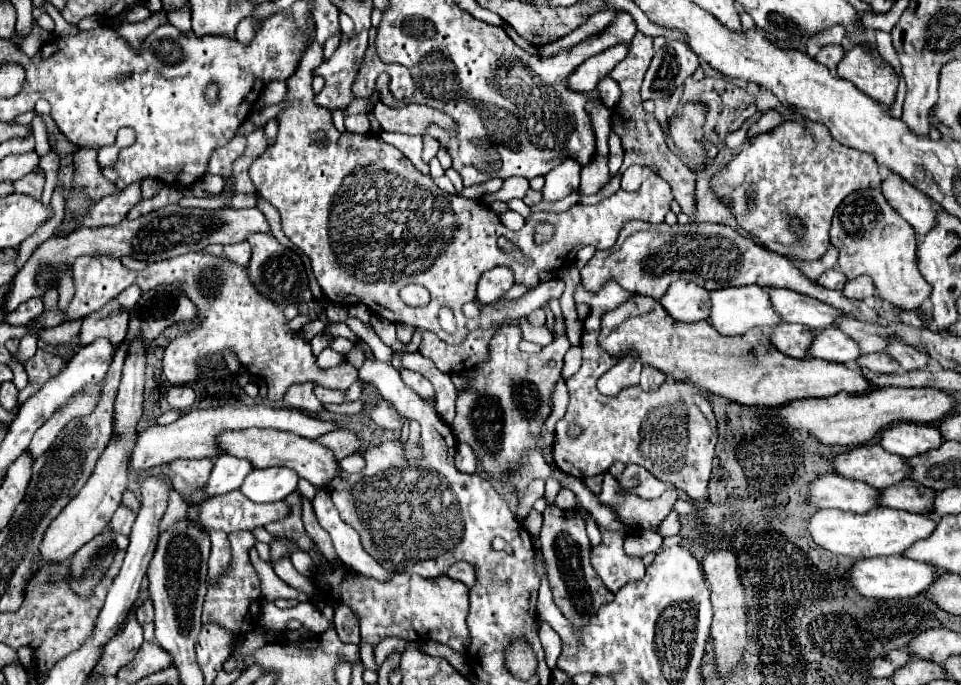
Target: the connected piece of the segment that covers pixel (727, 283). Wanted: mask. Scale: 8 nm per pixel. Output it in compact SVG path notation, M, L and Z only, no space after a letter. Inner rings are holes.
M630 223L620 231L620 237L612 249L596 251L594 257L580 269L582 283L588 291L596 291L604 281L616 279L626 291L650 295L660 299L670 283L678 279L694 281L704 289L724 289L738 285L768 285L768 287L786 287L804 295L810 295L822 303L842 309L848 317L858 317L866 323L882 323L880 315L862 301L844 297L840 291L824 289L810 279L806 279L786 257L768 251L762 245L756 245L752 239L742 237L738 231L718 223L688 223L688 225L640 225Z

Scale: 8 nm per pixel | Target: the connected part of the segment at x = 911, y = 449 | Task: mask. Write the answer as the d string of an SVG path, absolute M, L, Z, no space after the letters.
M898 423L882 431L880 445L904 459L910 459L918 453L938 449L944 443L944 437L934 425L916 425L916 423Z

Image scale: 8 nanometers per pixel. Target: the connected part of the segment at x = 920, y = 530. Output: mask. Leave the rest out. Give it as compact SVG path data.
M820 509L808 523L808 531L814 541L830 549L836 555L848 555L854 559L862 557L880 557L880 555L902 555L910 545L922 541L934 533L936 521L928 515L920 513L906 513L898 509L872 509L870 513L842 513L838 509Z

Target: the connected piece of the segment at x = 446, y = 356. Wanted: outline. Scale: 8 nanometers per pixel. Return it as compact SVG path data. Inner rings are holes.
M494 329L470 331L466 341L458 345L447 345L438 339L436 333L424 331L424 339L420 343L420 353L430 357L442 373L462 373L464 369L474 369L488 357L488 341L496 333Z

